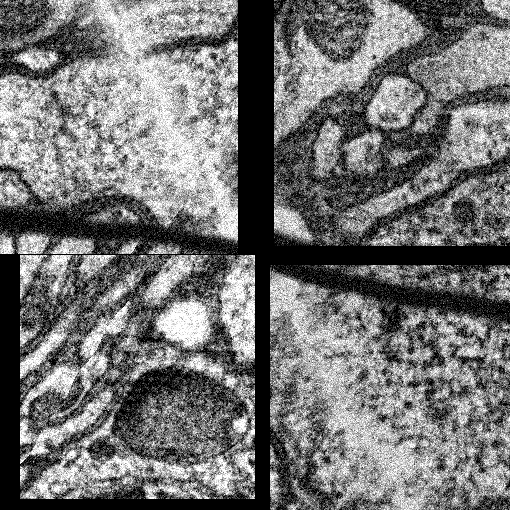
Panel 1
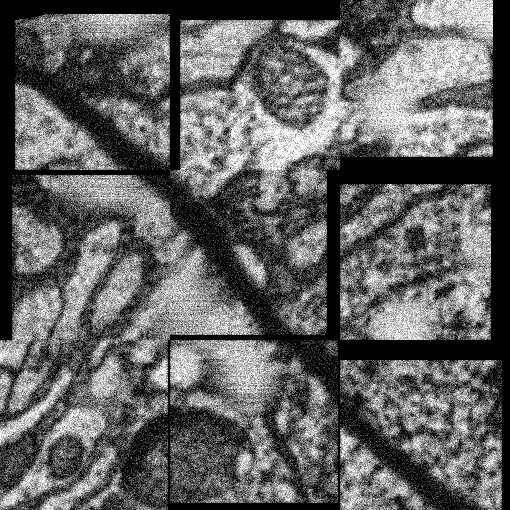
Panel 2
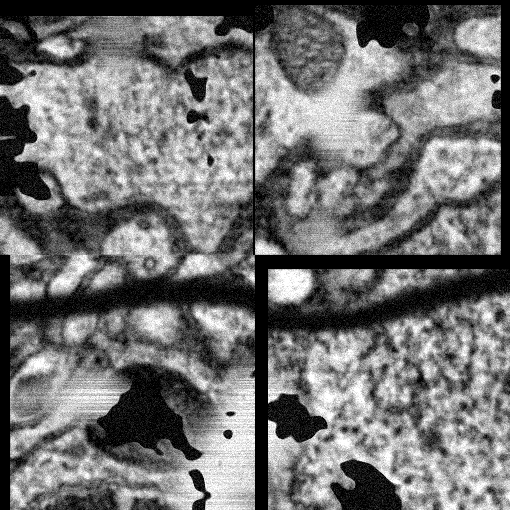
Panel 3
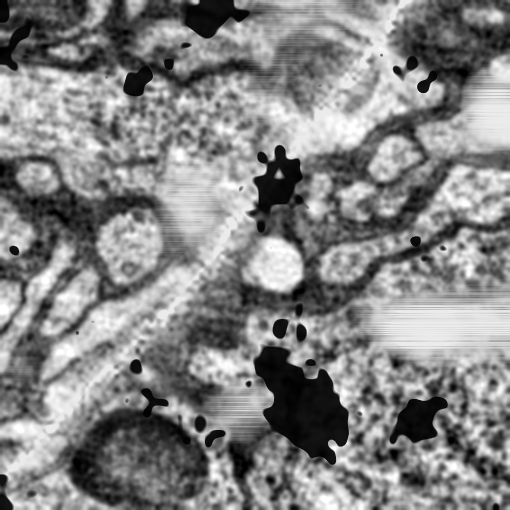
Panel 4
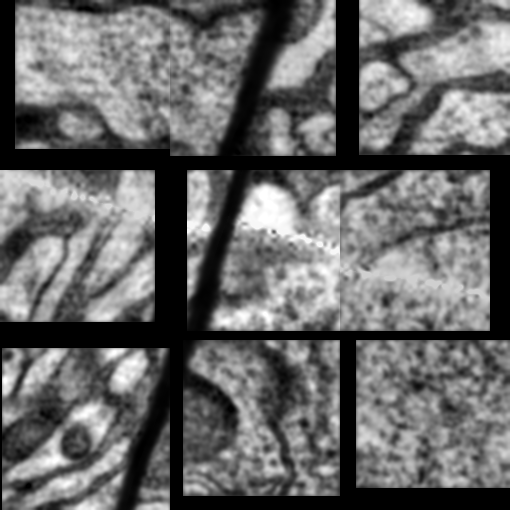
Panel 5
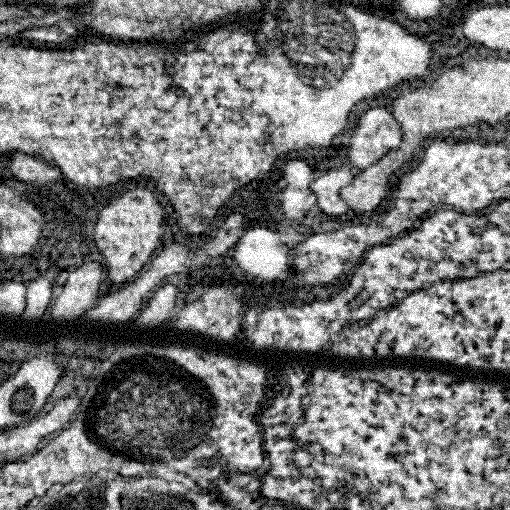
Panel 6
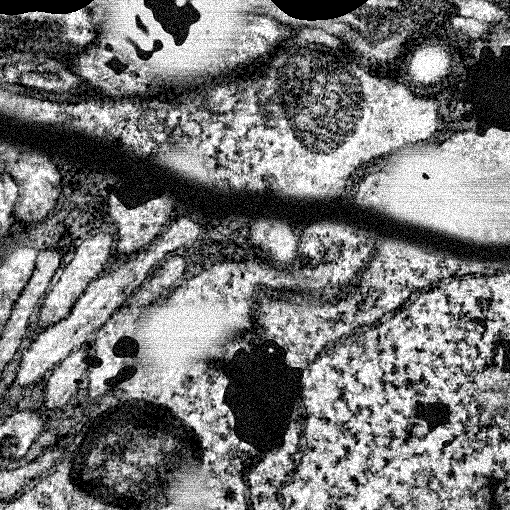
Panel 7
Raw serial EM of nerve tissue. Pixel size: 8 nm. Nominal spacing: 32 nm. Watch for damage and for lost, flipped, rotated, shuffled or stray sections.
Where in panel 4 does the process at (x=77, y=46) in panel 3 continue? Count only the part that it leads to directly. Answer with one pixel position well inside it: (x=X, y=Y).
(x=68, y=51)

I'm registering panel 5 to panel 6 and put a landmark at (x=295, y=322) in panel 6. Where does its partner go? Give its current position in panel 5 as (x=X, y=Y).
(x=321, y=279)

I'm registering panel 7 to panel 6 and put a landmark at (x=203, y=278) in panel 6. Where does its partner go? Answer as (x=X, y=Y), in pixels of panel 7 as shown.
(x=215, y=252)

